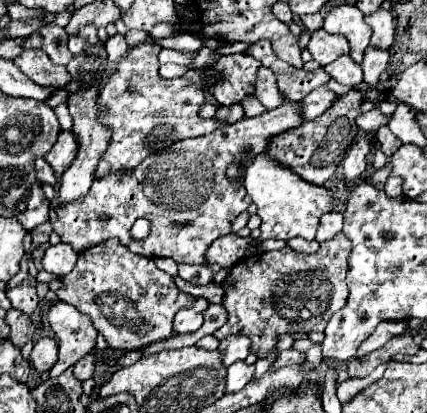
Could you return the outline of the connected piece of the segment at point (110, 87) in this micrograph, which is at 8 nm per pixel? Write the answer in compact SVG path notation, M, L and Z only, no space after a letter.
M137 44L135 48L129 48L127 54L117 64L117 70L109 78L109 82L103 86L99 94L99 102L107 106L107 112L101 116L101 120L111 126L113 136L111 144L105 150L97 176L119 172L121 168L133 168L135 164L143 162L147 154L155 154L177 140L195 138L209 134L211 130L221 128L217 120L199 118L199 108L203 106L203 88L201 88L201 76L197 72L197 80L191 76L165 80L159 76L159 60L157 54L161 52L161 46L157 44Z

